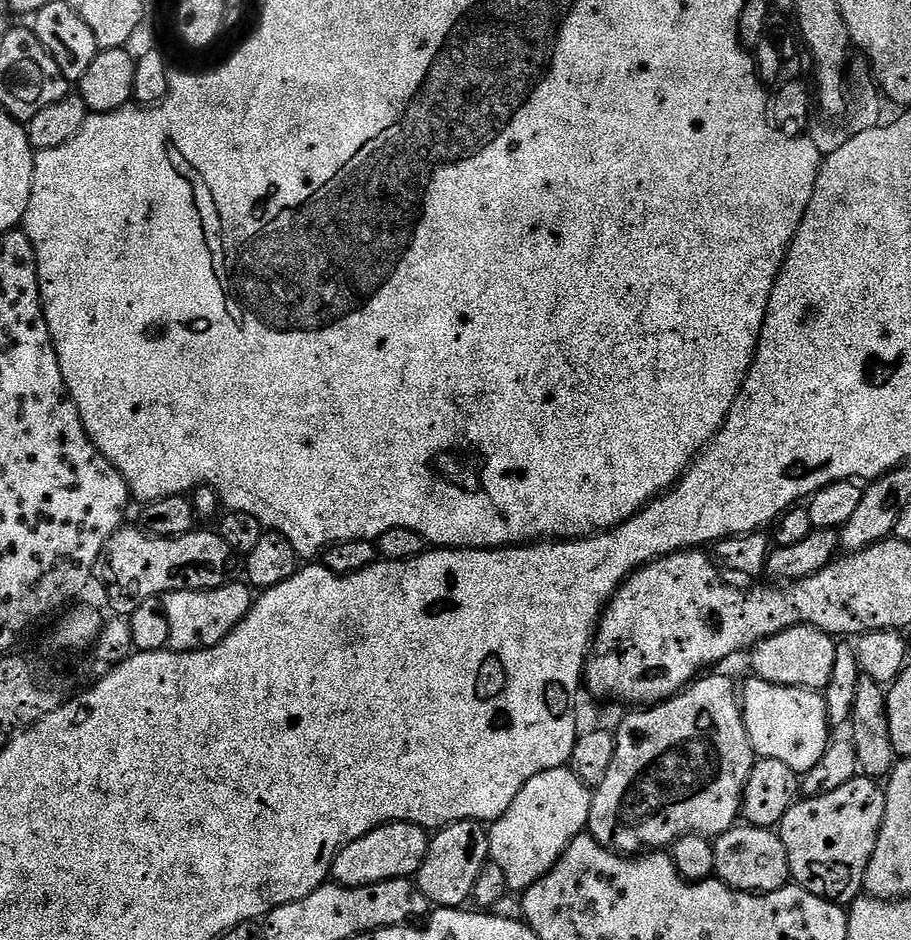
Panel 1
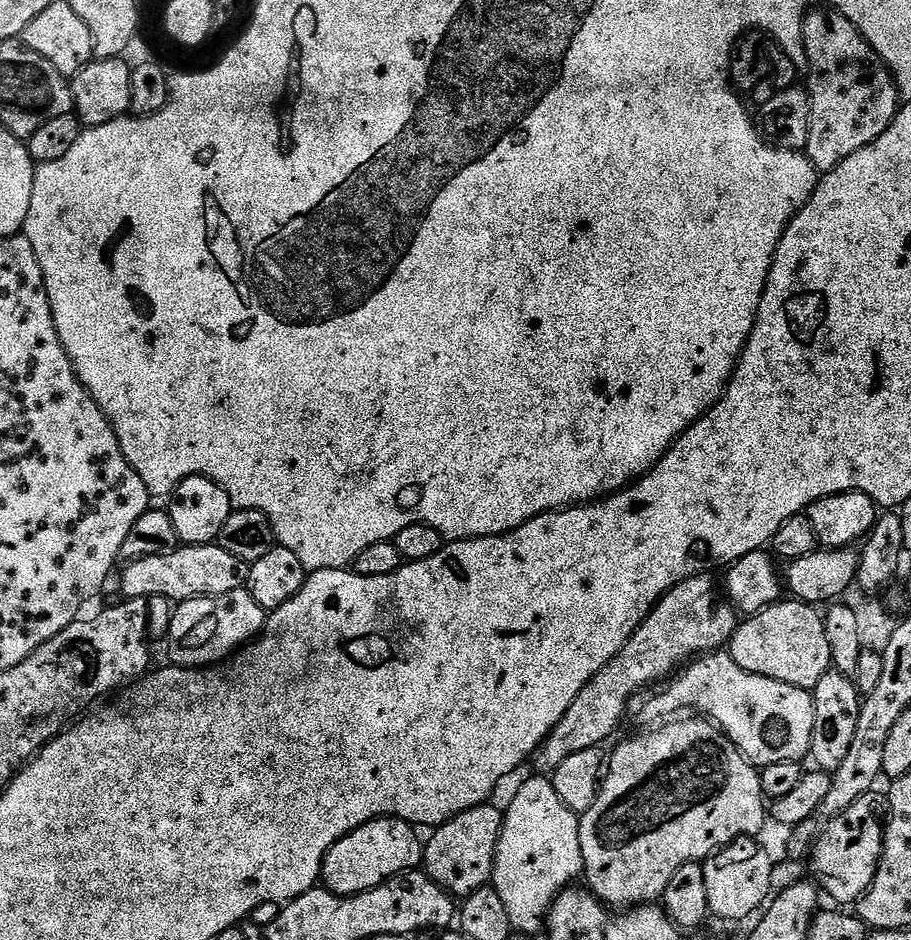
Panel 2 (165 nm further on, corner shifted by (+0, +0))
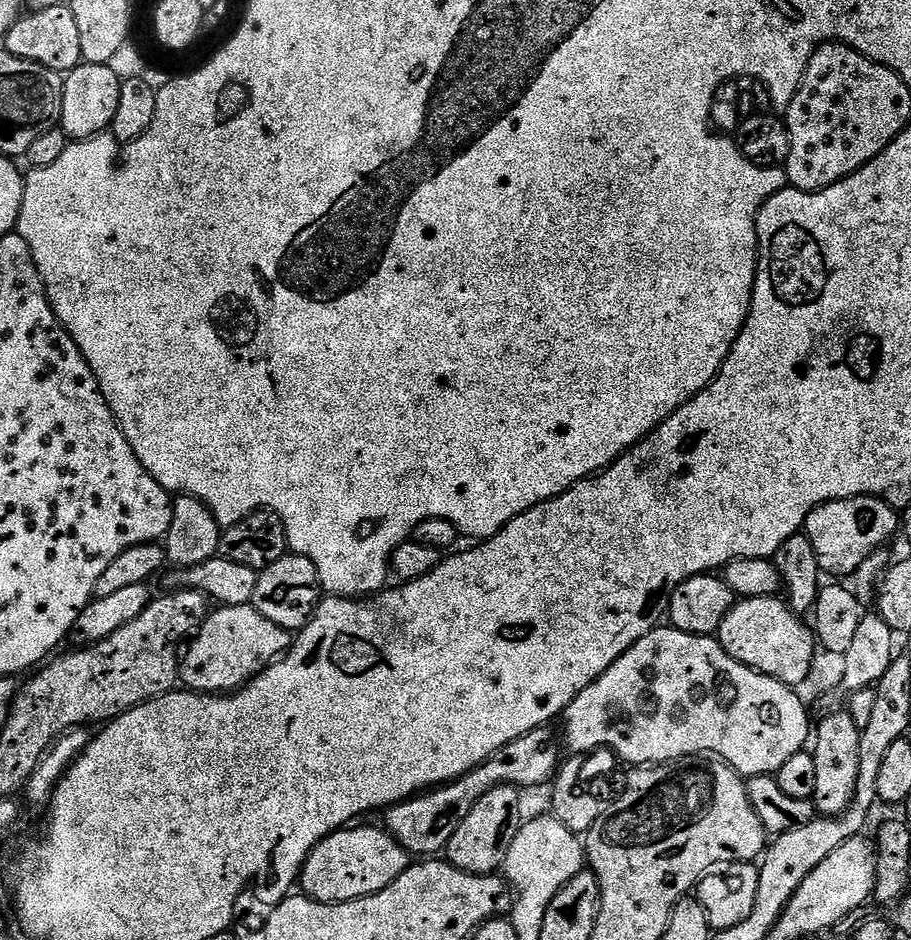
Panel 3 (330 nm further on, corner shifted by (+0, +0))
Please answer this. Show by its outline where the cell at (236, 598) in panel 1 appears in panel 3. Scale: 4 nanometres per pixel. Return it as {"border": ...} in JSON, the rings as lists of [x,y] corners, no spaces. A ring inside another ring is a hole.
{"border":[[[251,604],[217,607],[209,611],[187,641],[186,651],[178,664],[179,679],[185,689],[194,692],[235,692],[259,672],[264,672],[275,660],[279,660],[291,648],[293,639],[293,633],[270,622],[270,618],[262,618],[262,614],[258,614]]]}

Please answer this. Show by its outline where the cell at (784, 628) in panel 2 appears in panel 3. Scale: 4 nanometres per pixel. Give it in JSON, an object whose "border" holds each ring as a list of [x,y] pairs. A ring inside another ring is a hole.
{"border":[[[779,595],[737,599],[720,623],[718,639],[726,654],[742,666],[778,682],[795,686],[806,678],[818,647],[813,629]]]}

